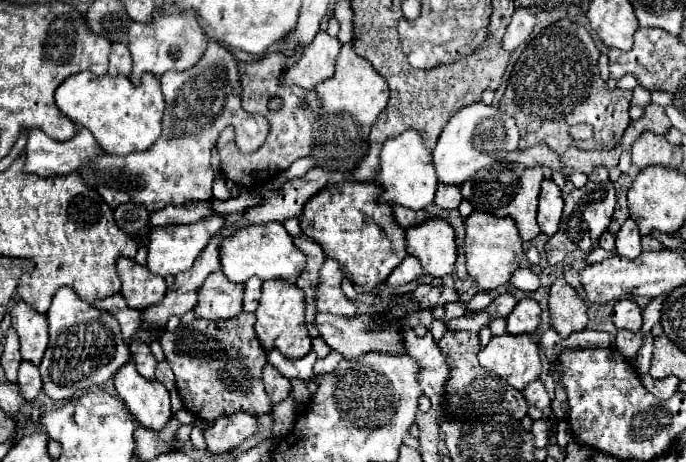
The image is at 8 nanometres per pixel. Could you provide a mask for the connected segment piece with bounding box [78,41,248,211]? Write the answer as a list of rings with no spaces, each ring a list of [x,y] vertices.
[[[216,41],[208,43],[208,49],[192,69],[186,71],[168,71],[160,77],[162,81],[162,93],[166,99],[166,109],[162,117],[162,135],[158,141],[138,153],[130,155],[100,155],[96,161],[90,161],[88,165],[82,165],[78,169],[78,175],[82,181],[100,193],[104,203],[108,203],[112,209],[116,209],[120,203],[142,203],[148,211],[164,209],[166,205],[184,205],[190,201],[210,201],[212,199],[212,181],[214,171],[210,167],[210,151],[216,145],[218,135],[226,125],[240,125],[242,115],[248,115],[240,107],[240,71],[238,61],[232,55],[232,51]]]

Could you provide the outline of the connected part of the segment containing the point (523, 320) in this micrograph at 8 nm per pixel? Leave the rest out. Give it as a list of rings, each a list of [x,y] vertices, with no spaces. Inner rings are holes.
[[[522,299],[516,303],[512,313],[506,317],[506,331],[510,335],[536,333],[540,323],[540,305],[534,299]]]

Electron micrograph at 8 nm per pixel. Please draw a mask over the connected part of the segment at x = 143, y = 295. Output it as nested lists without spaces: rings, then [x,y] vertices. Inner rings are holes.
[[[120,257],[116,261],[116,271],[122,281],[122,297],[132,309],[144,311],[146,307],[162,301],[166,293],[166,281],[152,275],[144,265],[138,265],[134,259]]]

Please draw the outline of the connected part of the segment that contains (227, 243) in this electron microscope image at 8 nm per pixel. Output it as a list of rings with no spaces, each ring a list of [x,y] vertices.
[[[278,221],[264,225],[248,225],[220,241],[220,265],[224,275],[232,283],[246,283],[250,277],[258,277],[262,281],[284,279],[288,283],[296,283],[298,275],[304,269],[304,263],[306,263],[304,253],[296,249],[292,237]]]

